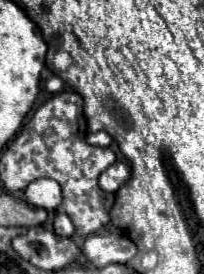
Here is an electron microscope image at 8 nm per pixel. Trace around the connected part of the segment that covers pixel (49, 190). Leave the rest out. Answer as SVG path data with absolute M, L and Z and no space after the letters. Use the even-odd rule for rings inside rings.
M36 179L24 189L24 201L30 207L54 211L62 203L62 189L54 179Z

